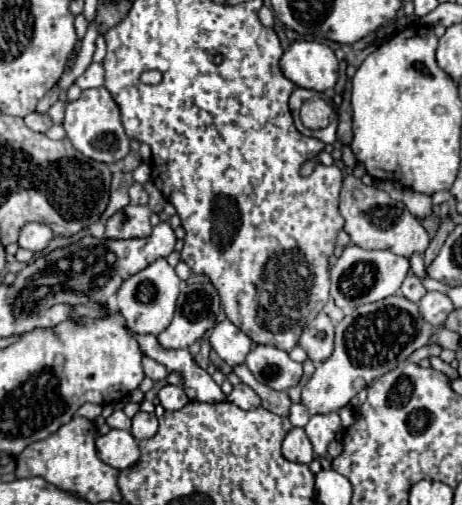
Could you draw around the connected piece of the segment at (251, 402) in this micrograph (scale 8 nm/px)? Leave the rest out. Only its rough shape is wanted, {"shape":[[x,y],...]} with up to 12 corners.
{"shape":[[247,384],[233,386],[227,402],[253,410],[261,398]]}

